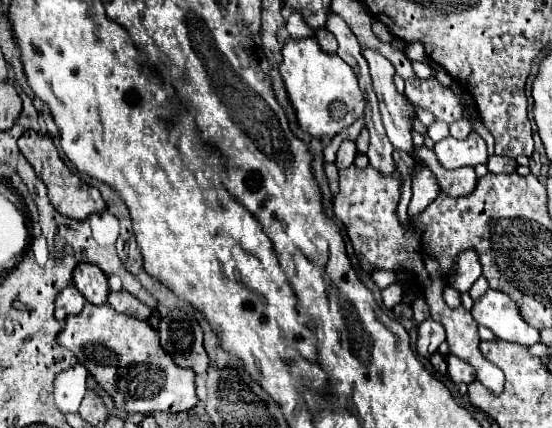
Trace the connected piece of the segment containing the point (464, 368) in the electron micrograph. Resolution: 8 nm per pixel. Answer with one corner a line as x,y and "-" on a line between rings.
447,355
447,371
449,371
449,377
451,377
451,381
453,383
471,383
471,381
475,381
475,369
467,363
467,361
463,361
463,359
459,359
459,357
455,357
455,355

